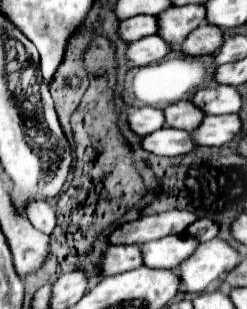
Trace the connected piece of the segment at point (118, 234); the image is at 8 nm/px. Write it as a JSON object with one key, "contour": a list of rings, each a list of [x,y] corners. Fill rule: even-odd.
{"contour":[[[168,211],[168,213],[158,213],[158,215],[146,215],[140,217],[138,221],[126,223],[118,227],[110,235],[110,243],[146,243],[152,239],[162,239],[166,235],[174,233],[184,233],[188,225],[192,225],[198,217],[192,215],[190,211]]]}

